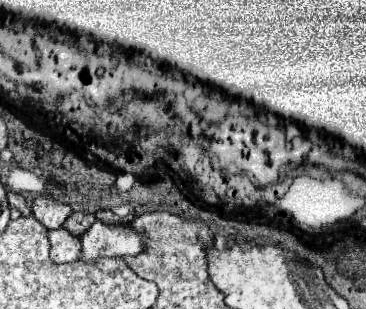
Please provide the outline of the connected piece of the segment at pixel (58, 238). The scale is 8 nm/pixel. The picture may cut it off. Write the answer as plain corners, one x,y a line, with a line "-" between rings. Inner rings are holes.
54,229
50,231
50,259
54,263
70,263
76,261
82,255
82,243
80,237
68,233
66,229

